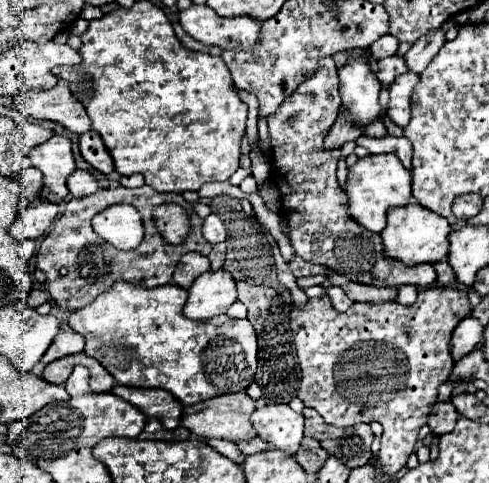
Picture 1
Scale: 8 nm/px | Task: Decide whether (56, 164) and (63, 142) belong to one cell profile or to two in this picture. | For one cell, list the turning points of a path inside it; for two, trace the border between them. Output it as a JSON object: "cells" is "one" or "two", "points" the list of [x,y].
{"cells":"one","points":[[52,151]]}

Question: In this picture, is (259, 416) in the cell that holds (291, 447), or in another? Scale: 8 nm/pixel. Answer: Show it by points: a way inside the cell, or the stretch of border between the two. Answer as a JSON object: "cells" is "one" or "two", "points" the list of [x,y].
{"cells":"one","points":[[281,420]]}

